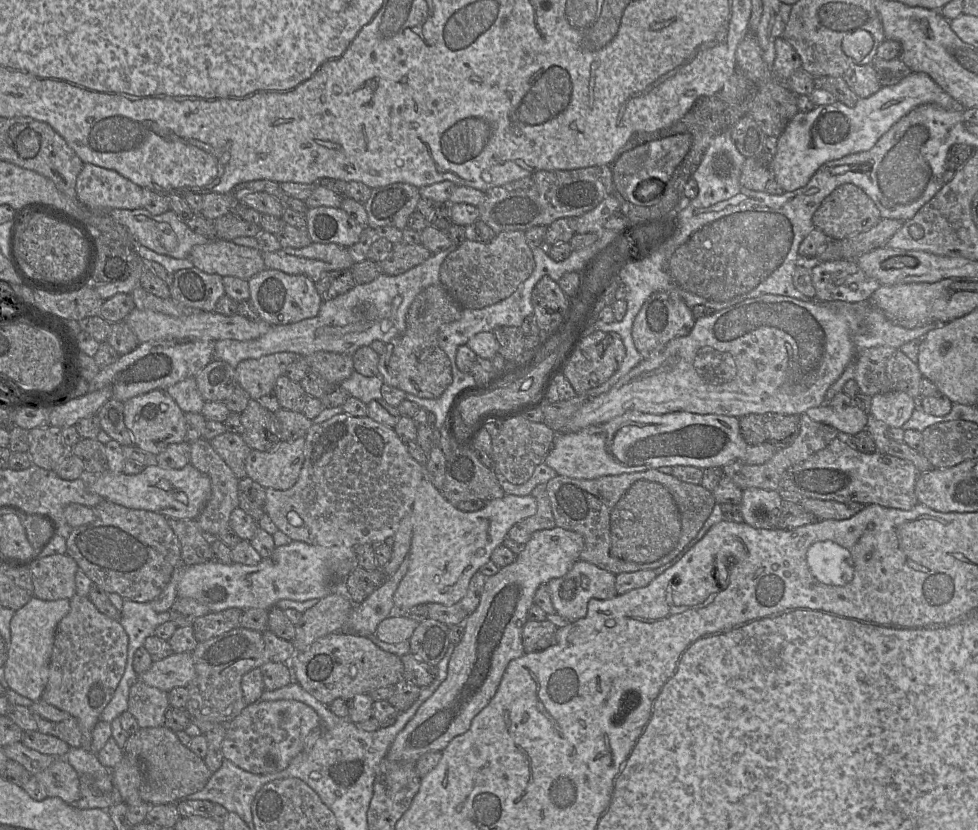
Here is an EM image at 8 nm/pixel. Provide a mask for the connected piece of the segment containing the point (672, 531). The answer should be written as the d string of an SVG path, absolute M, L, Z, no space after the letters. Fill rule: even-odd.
M651 481L635 482L611 512L610 554L629 562L651 563L670 554L681 536L678 507L670 492Z

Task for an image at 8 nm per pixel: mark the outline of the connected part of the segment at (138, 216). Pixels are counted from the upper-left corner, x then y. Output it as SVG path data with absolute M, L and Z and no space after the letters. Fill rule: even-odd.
M145 208L135 210L114 209L108 215L129 230L134 238L135 245L145 246L158 254L170 256L175 259L188 258L191 250L196 245L209 242L209 239L206 237L193 232L187 223L179 219L172 210L160 215L153 215Z

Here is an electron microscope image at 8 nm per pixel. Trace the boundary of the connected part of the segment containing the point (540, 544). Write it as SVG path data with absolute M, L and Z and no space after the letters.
M558 526L539 530L532 534L530 540L525 544L524 550L516 556L513 563L500 568L495 575L486 577L480 603L477 609L469 614L464 621L464 634L451 655L447 677L397 734L386 754L388 760L416 763L427 752L442 752L455 737L469 730L473 718L494 697L509 662L525 654L522 644L522 629L527 622L527 612L534 604L536 590L551 579L564 576L579 560L583 548L584 539L577 532Z

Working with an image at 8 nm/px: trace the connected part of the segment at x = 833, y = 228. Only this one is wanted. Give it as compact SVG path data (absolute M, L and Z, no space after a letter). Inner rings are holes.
M851 183L838 186L821 203L813 215L814 227L823 231L829 240L843 240L875 226L881 219L873 200L859 187Z

